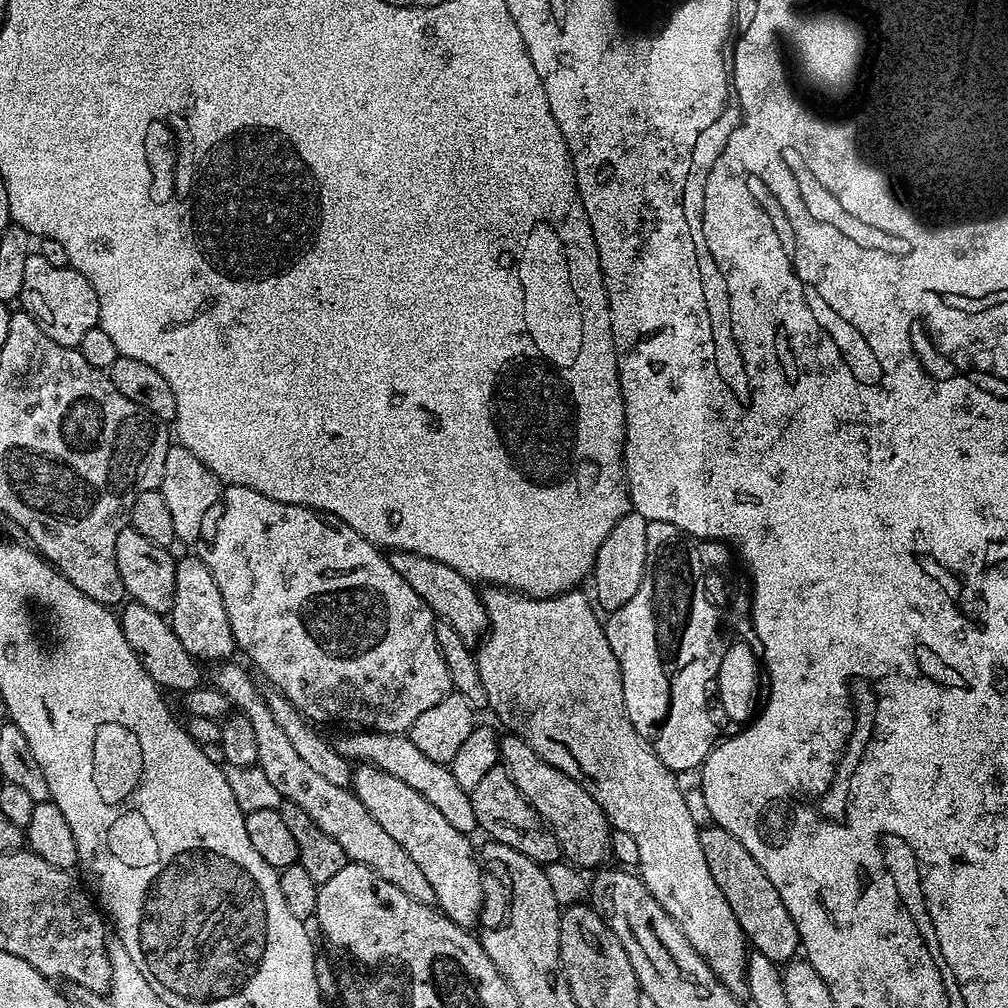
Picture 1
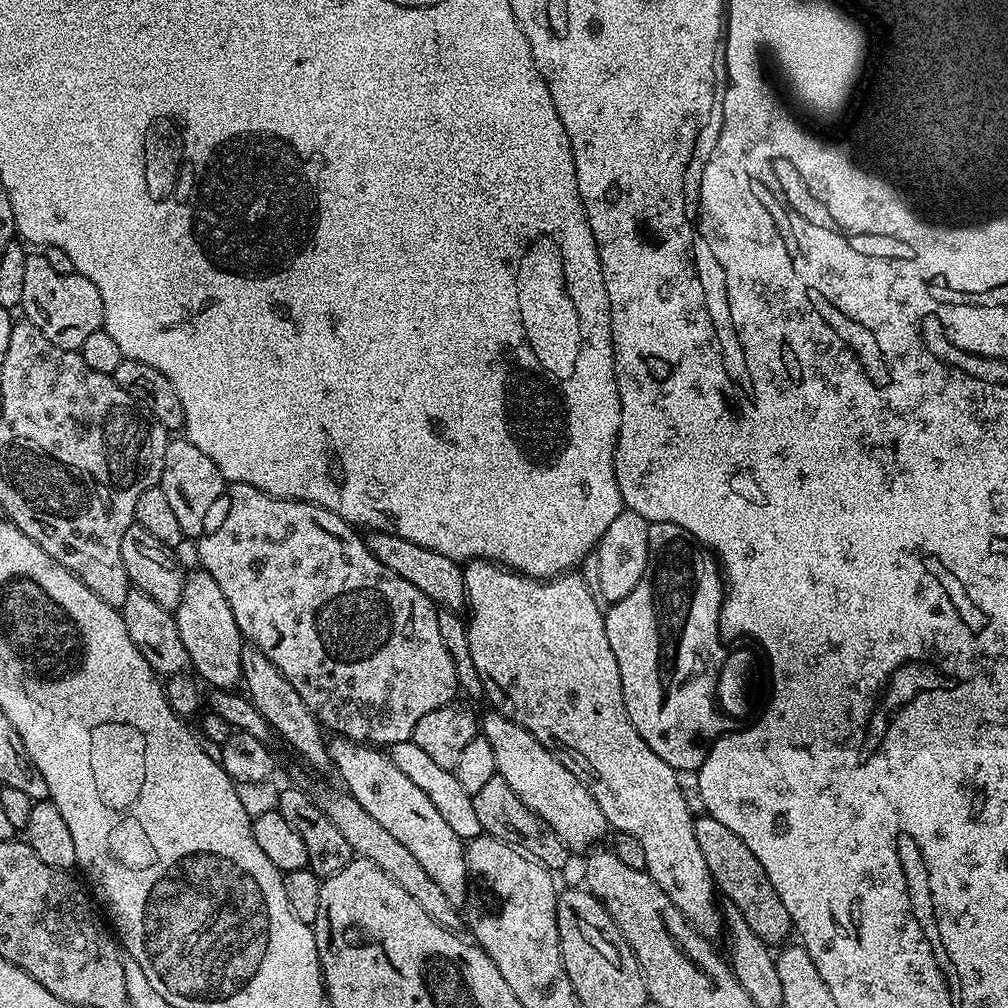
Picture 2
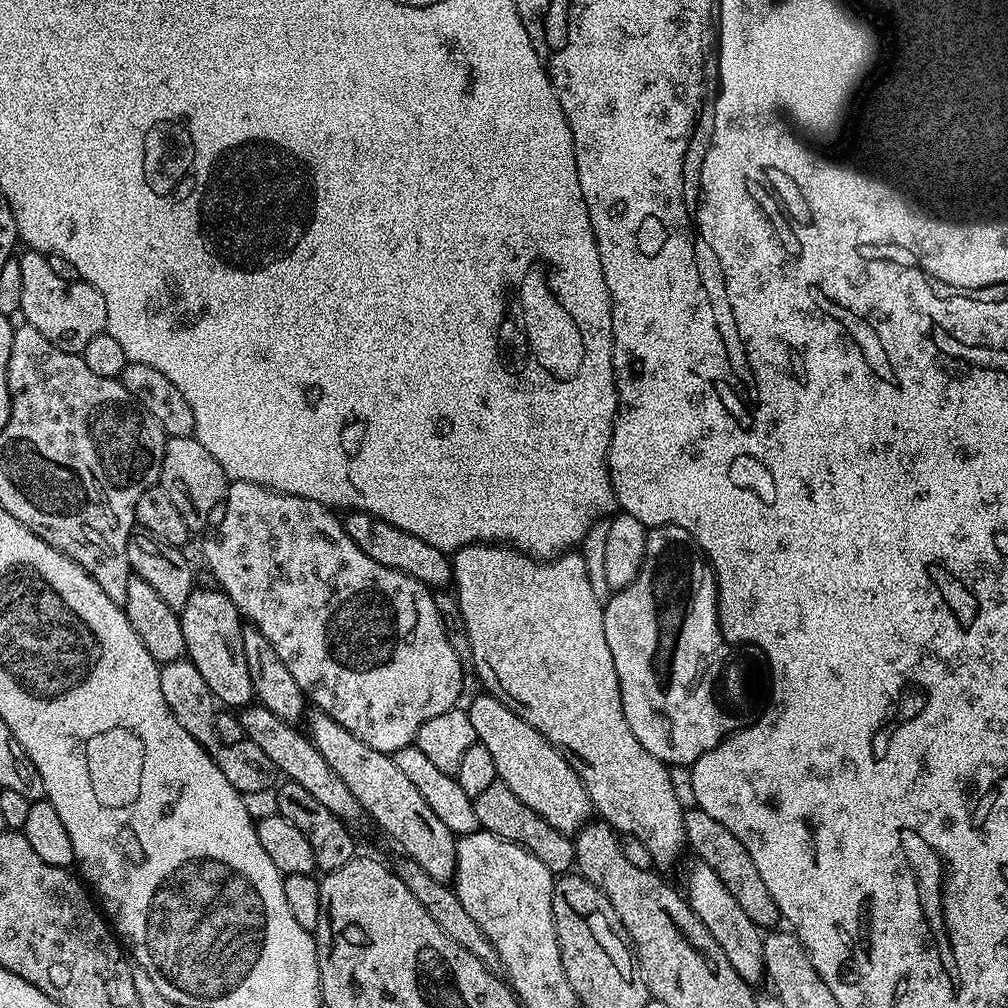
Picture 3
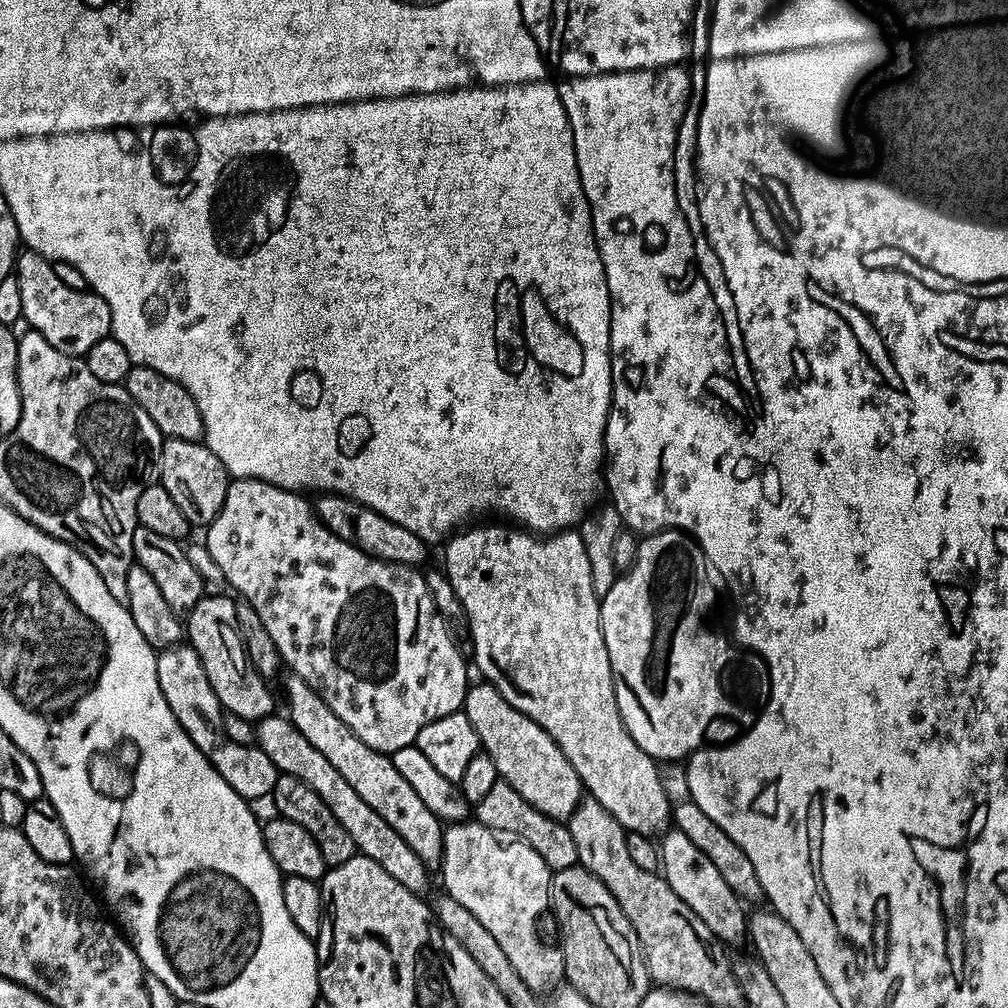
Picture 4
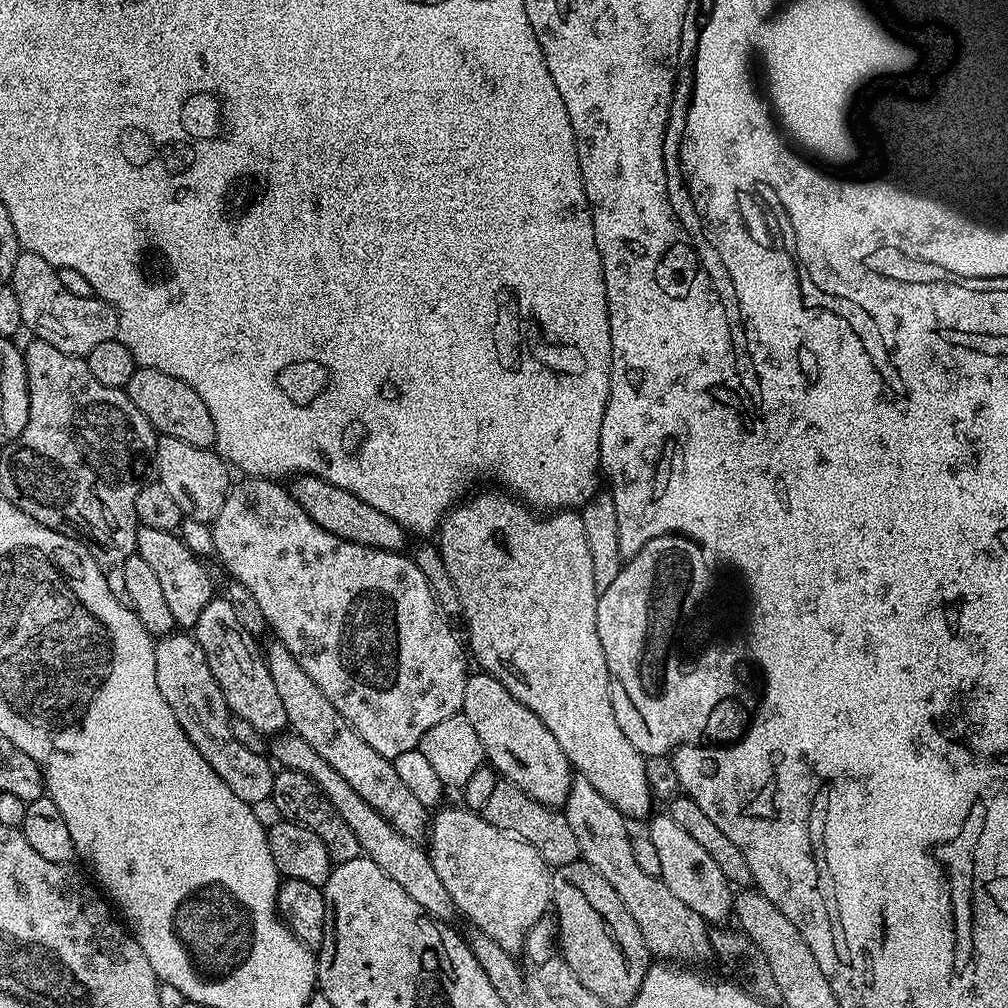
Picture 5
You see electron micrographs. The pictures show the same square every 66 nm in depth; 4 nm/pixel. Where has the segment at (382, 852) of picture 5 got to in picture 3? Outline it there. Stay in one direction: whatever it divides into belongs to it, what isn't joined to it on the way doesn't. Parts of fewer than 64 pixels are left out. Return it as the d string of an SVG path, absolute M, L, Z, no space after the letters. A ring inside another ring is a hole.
M252 703L241 709L237 716L242 724L245 737L259 746L271 760L275 769L282 776L309 790L318 802L330 810L332 814L349 826L355 826L360 820L365 819L364 808L346 787L346 782L339 778L338 774L326 763L316 747L308 739L307 735L295 725L282 722L276 714L266 710L259 703Z

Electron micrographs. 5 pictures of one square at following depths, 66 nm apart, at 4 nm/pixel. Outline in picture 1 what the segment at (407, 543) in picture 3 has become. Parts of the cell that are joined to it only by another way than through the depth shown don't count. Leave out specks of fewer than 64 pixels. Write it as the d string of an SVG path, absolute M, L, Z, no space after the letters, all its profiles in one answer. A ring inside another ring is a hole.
M392 550L387 553L387 557L390 566L394 566L394 570L398 570L402 578L406 578L410 590L414 590L414 594L418 594L418 598L426 602L428 609L439 619L450 622L450 626L454 626L462 642L469 646L476 646L483 641L488 631L488 612L484 608L481 593L473 581L458 574L458 570L454 570L452 566L446 566L446 562L438 562L422 554Z

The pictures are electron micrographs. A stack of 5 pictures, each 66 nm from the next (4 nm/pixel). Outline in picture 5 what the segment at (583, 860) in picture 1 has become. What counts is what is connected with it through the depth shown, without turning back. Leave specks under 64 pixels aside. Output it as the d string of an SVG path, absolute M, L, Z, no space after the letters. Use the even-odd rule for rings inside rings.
M476 670L471 673L464 691L464 707L462 715L474 726L474 734L478 734L478 742L482 742L482 750L487 763L495 768L503 779L508 780L518 790L530 794L543 804L562 806L570 794L570 786L574 779L574 769L569 764L562 746L554 739L554 734L542 726L542 718L534 714L498 678L489 672Z

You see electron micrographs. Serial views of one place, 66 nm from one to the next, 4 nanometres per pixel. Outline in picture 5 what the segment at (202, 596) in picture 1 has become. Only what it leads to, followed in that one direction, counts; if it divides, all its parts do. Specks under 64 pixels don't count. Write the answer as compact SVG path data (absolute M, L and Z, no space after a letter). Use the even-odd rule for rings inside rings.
M214 598L206 606L206 610L202 610L194 629L194 635L198 646L202 646L202 654L206 654L210 673L214 676L214 682L218 682L218 686L221 687L222 697L231 715L250 722L250 726L254 726L254 730L263 732L265 737L272 738L283 733L288 728L286 709L282 707L278 690L274 686L274 678L270 678L270 670L263 658L261 645L256 645L259 644L257 637L251 636L242 626L242 622L238 622L238 617L234 615L234 606L230 606L230 602L222 598Z

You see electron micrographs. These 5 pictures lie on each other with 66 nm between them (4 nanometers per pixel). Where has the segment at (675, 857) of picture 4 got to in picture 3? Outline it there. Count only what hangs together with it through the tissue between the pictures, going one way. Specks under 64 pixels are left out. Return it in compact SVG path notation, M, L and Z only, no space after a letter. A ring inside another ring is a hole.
M697 860L693 861L692 864L686 876L685 899L694 912L698 914L698 918L706 926L707 932L713 934L715 941L722 947L722 952L726 954L727 961L730 962L732 970L747 984L753 986L759 985L758 982L760 980L763 981L766 976L764 936L761 929L754 922L751 922L750 918L746 915L746 910L743 910L742 906L735 901L731 896L730 890L726 889L718 874L710 866L706 866L705 863Z

